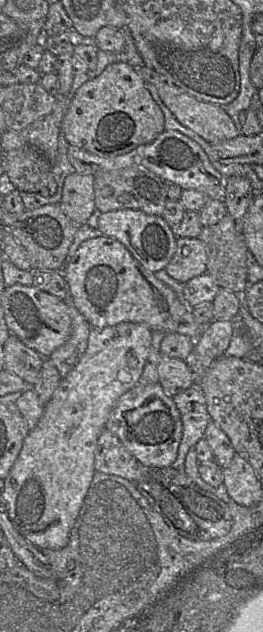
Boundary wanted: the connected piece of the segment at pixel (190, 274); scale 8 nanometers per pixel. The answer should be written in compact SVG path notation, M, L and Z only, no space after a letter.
M178 237L175 253L166 271L172 279L183 284L207 273L207 249L204 242L200 238Z

